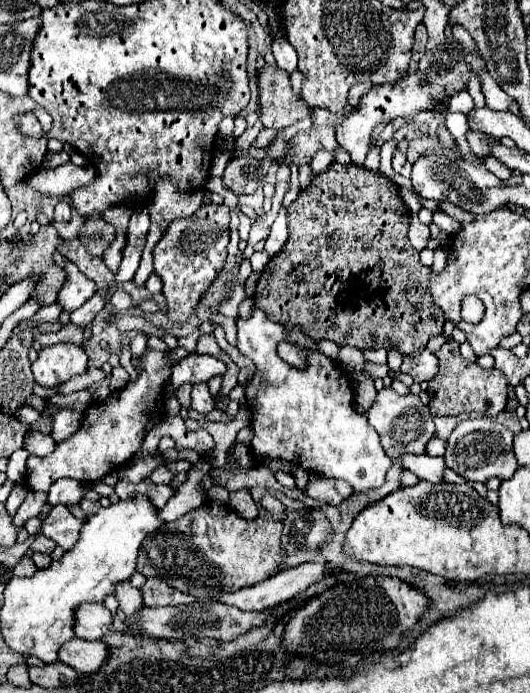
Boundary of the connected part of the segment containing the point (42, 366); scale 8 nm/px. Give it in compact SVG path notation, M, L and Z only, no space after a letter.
M57 343L41 349L37 361L31 365L35 381L43 387L57 387L75 375L87 371L87 353L75 343Z

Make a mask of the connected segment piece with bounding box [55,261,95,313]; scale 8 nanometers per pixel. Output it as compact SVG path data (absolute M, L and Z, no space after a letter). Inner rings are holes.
M65 263L65 271L67 271L67 279L57 295L57 305L61 307L61 311L73 313L75 309L79 309L87 299L91 299L95 295L95 283L91 279L87 279L75 263Z

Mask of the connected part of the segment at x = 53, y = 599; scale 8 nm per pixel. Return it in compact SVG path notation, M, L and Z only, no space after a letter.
M141 497L119 501L107 509L101 507L87 519L75 547L59 561L53 561L33 577L9 579L1 607L1 633L5 643L21 655L35 655L45 663L55 663L59 647L75 639L75 609L81 603L103 603L105 597L115 595L115 585L129 581L137 571L135 565L141 541L161 523L155 507Z

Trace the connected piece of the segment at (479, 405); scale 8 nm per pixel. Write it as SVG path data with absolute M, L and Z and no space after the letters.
M449 339L437 353L439 373L429 381L429 409L431 415L459 415L477 411L487 417L495 417L507 403L507 377L497 369L481 369L475 363L467 363L459 353L459 343Z

